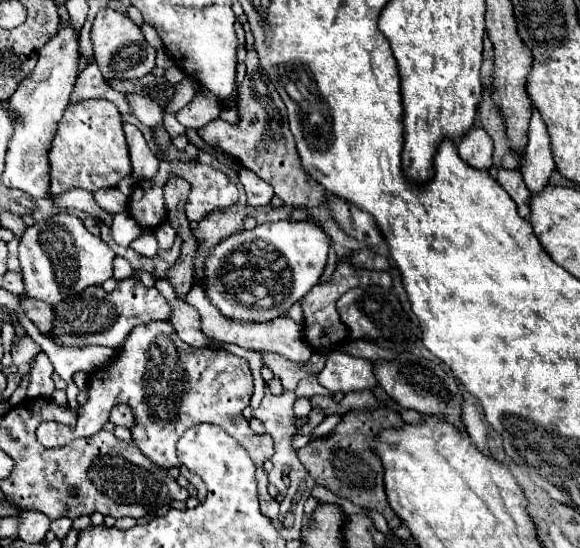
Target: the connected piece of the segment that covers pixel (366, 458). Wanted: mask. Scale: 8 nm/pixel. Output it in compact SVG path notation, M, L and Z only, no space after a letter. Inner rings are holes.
M373 409L373 411L349 411L341 415L341 425L335 427L335 431L323 439L313 439L307 447L297 451L299 461L303 467L309 471L309 475L315 479L317 485L327 487L335 495L353 501L359 507L375 509L385 515L389 529L397 529L401 525L401 519L397 517L395 523L395 513L387 503L385 497L385 487L383 487L383 467L379 457L369 449L369 441L387 427L401 427L403 419L391 411L391 409ZM321 443L321 447L317 447Z

